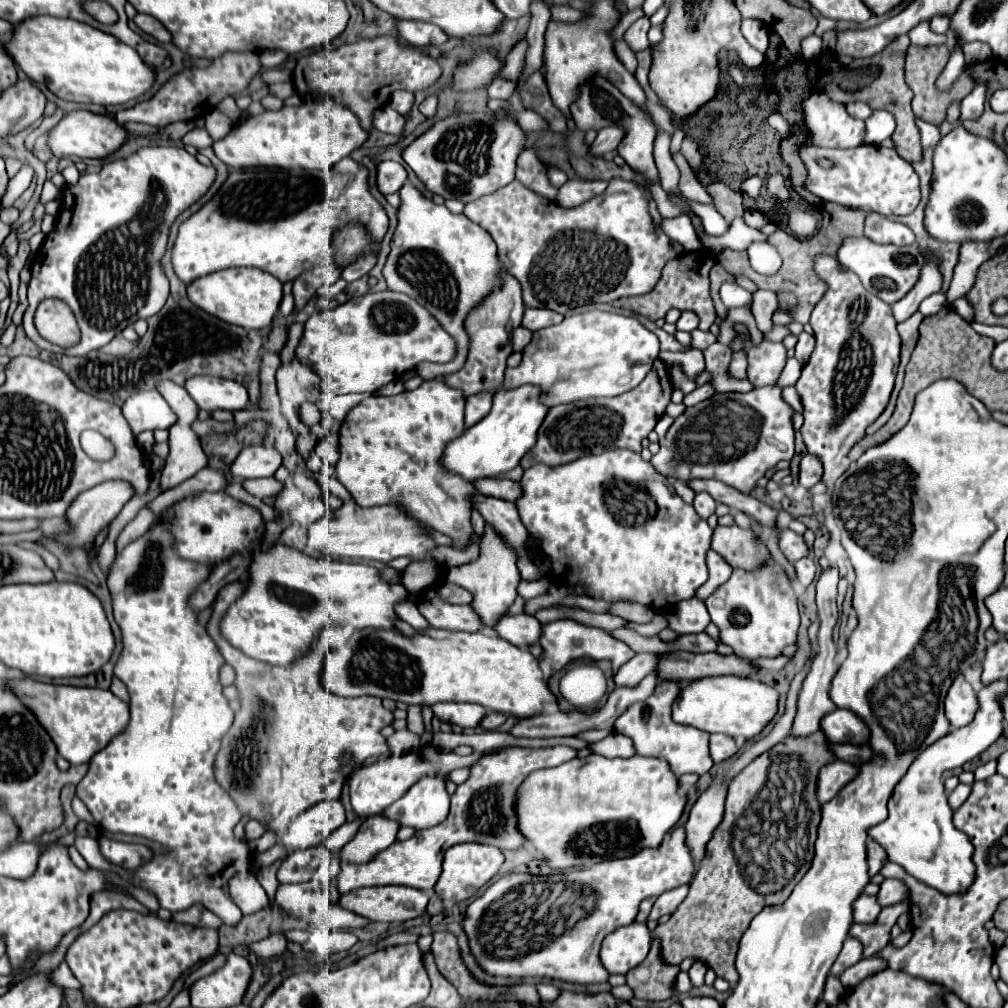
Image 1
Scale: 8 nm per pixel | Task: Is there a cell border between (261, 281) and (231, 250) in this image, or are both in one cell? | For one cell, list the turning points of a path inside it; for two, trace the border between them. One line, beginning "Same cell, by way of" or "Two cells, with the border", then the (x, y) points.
Two cells, with the border (187, 287), (194, 280), (212, 274), (212, 272), (241, 267), (263, 270), (275, 276), (280, 282), (285, 283)

